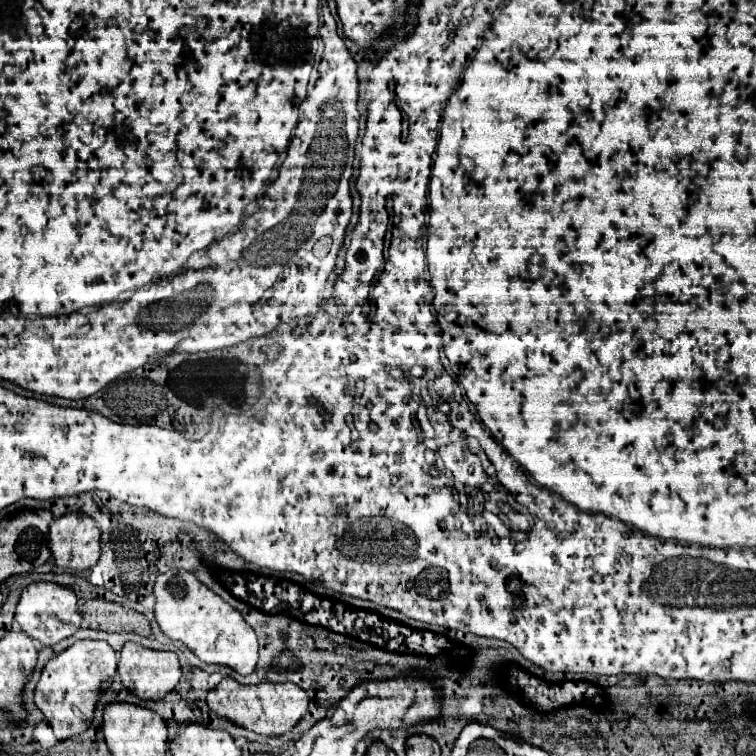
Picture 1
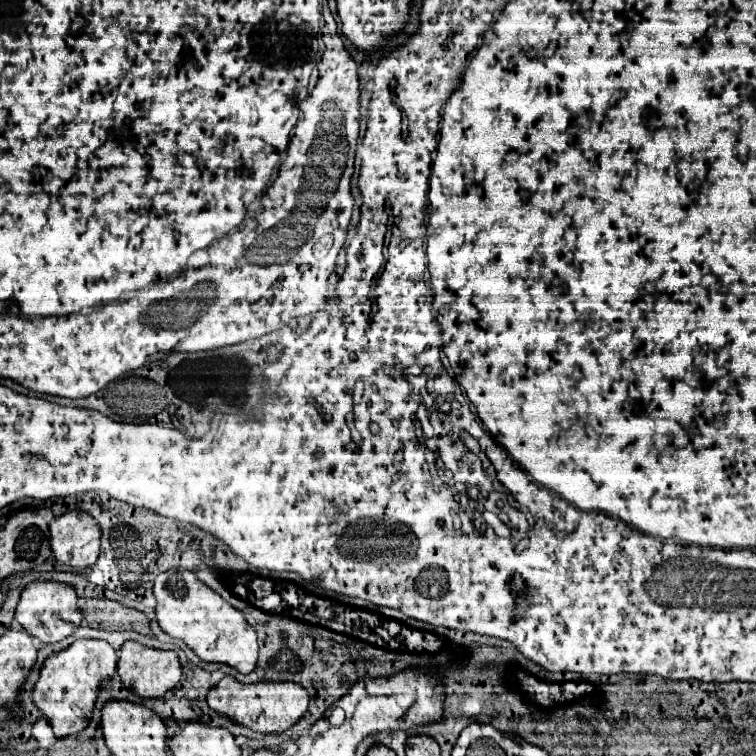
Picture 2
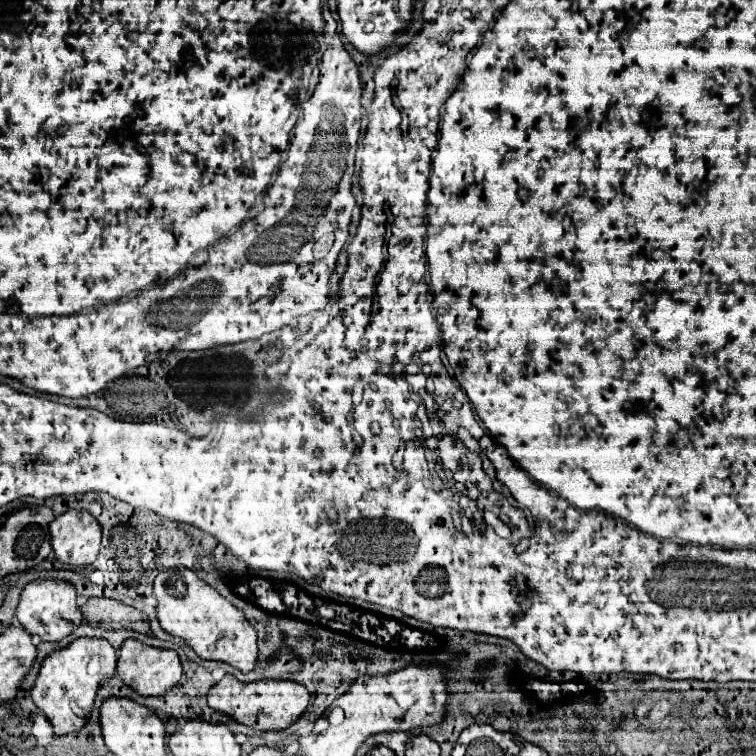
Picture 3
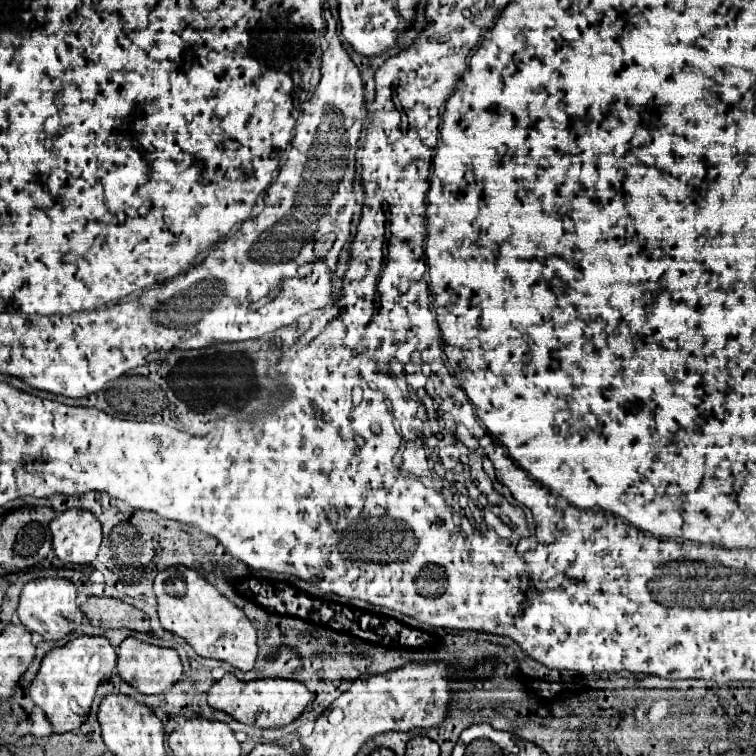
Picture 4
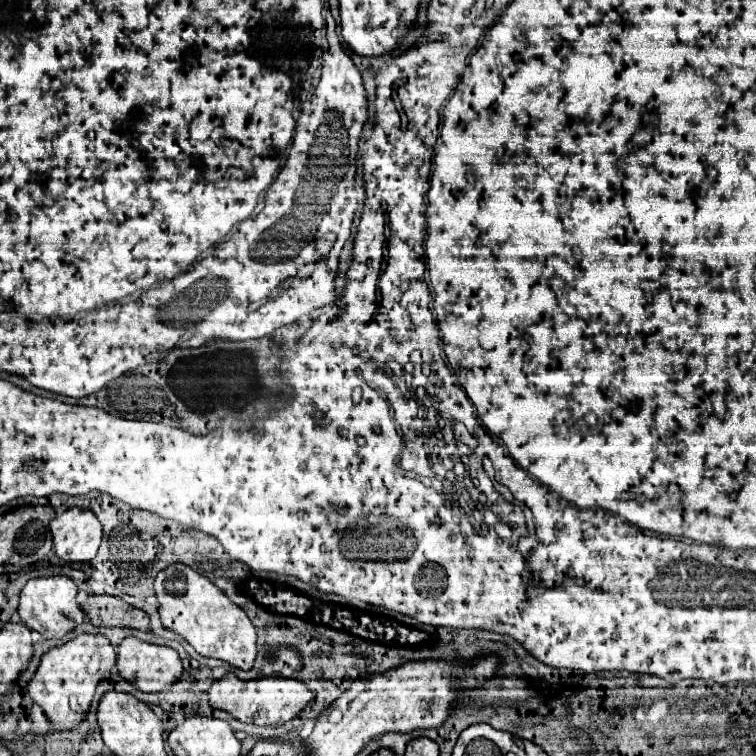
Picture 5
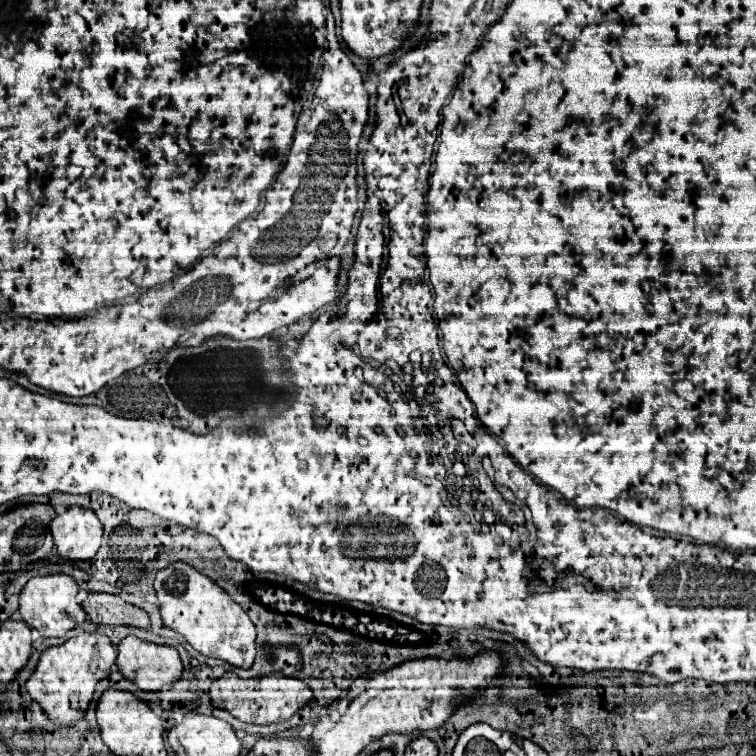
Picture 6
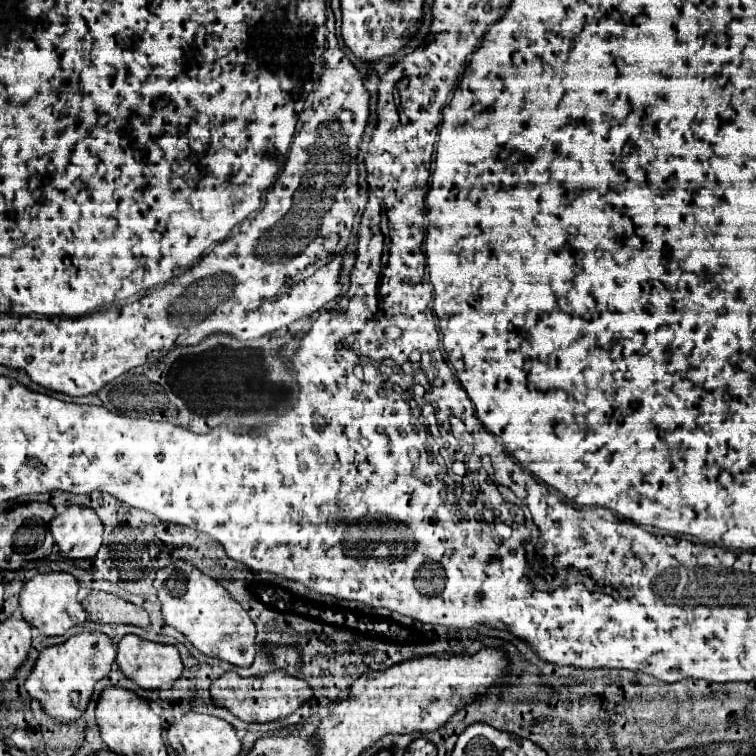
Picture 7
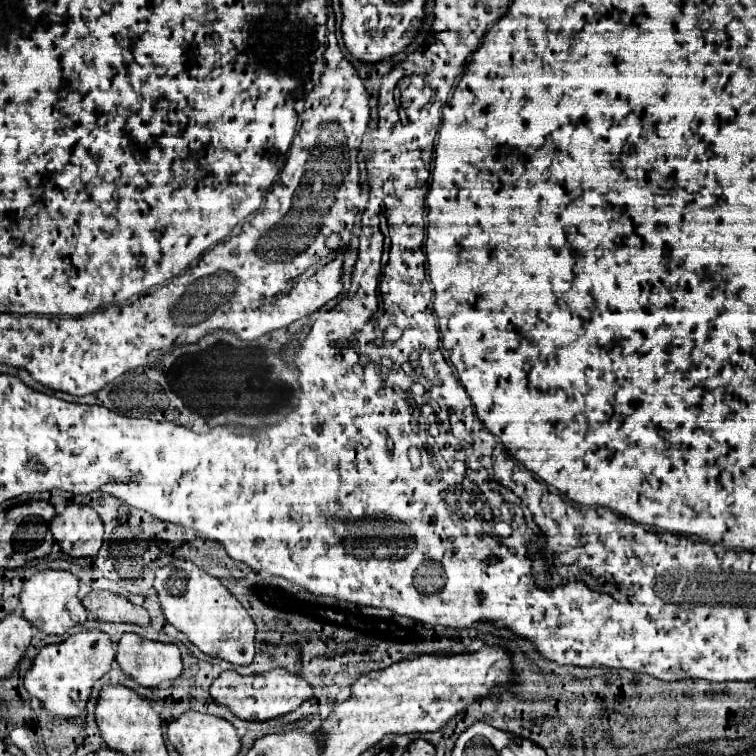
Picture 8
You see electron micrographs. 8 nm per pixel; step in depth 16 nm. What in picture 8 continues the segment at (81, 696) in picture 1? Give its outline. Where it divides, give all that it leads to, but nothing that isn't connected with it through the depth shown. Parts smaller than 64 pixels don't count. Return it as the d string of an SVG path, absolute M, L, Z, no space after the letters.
M100 630L80 632L70 636L62 644L44 646L38 652L32 668L28 670L24 686L30 692L30 696L42 702L42 706L48 710L50 716L60 720L74 720L84 712L94 682L100 680L110 670L114 656L116 646L112 644L108 634Z

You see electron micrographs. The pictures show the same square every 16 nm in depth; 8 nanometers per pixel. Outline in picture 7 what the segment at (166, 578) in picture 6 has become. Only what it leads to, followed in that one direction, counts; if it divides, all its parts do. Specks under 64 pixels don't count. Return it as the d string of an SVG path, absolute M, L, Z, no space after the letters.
M176 560L156 572L154 588L158 592L164 624L176 628L204 656L220 658L234 666L250 666L256 656L256 626L246 610L210 576L202 574L190 562Z

